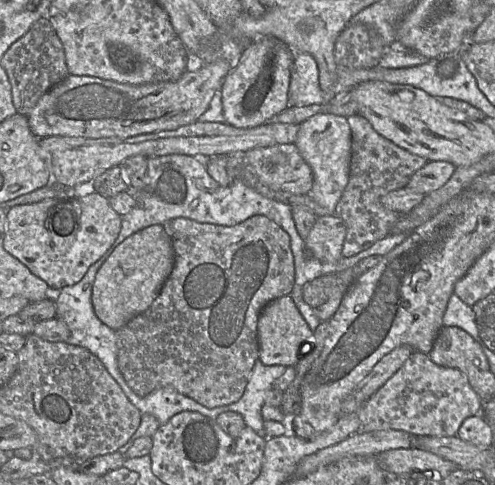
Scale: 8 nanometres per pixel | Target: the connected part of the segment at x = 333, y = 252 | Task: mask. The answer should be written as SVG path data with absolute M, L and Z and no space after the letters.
M336 215L317 217L304 240L307 254L321 262L336 263L342 256L347 228Z

